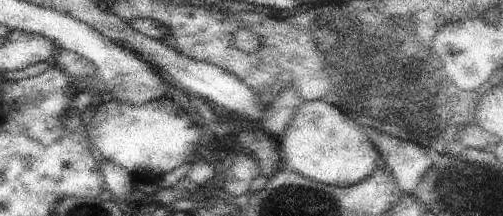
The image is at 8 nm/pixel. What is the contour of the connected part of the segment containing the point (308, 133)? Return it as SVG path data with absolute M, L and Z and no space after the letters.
M305 100L277 141L285 157L285 167L327 185L361 183L369 179L379 165L380 153L363 128L323 100Z

